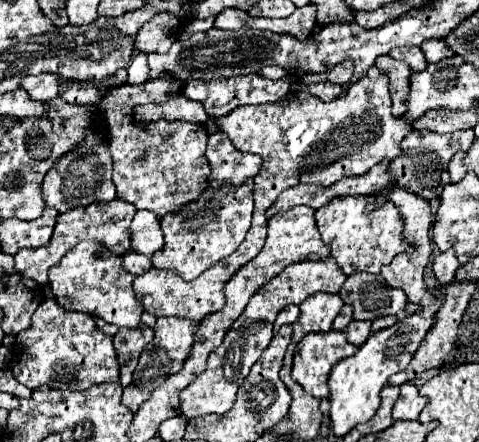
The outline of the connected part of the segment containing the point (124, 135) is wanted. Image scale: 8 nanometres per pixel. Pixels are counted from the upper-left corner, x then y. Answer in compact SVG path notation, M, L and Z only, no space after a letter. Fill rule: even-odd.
M160 75L144 81L142 85L120 85L100 101L100 113L106 119L110 133L110 153L114 159L114 185L116 197L132 203L136 209L148 209L158 217L176 211L184 203L198 199L204 191L212 167L204 155L208 131L202 123L190 121L136 121L136 107L150 103L164 103L178 97L182 91L180 79Z

